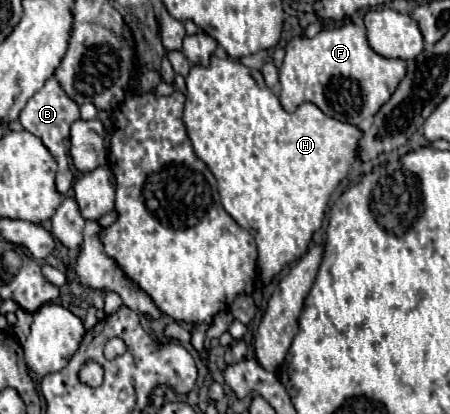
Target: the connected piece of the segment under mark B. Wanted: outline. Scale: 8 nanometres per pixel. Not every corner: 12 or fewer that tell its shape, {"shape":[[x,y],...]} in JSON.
{"shape":[[52,76],[22,108],[20,124],[58,162],[56,188],[74,182],[70,124],[80,108]]}

